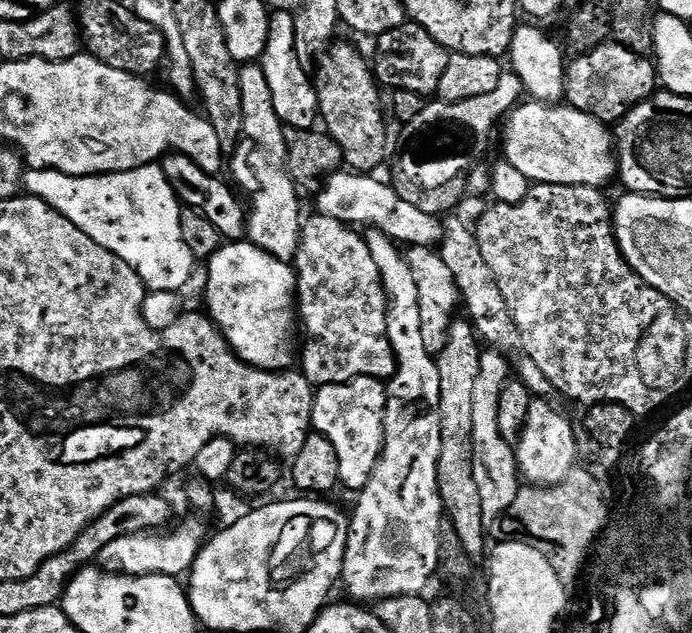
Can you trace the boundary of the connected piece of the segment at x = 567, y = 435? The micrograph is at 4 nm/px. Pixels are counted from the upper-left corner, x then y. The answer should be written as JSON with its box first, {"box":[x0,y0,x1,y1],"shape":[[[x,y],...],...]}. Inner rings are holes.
{"box":[515,398,577,486],"shape":[[[544,398],[533,399],[530,418],[515,445],[516,466],[525,481],[532,486],[561,484],[572,469],[577,467],[576,432],[572,424],[558,409]]]}

